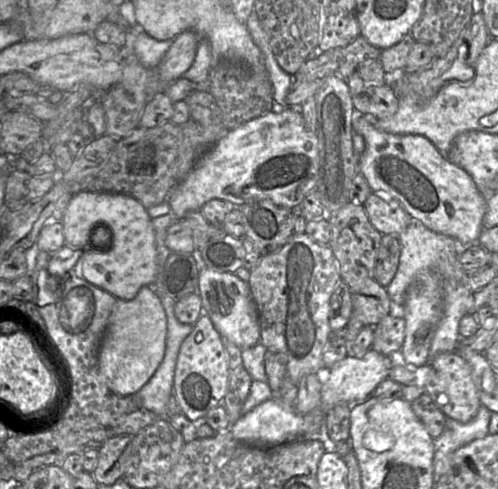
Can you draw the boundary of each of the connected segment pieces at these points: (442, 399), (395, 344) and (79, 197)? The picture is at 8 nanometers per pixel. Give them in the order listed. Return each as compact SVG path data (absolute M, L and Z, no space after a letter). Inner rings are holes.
M444 352L426 363L424 368L415 368L419 382L434 404L447 417L468 423L482 406L468 363L458 352Z
M395 308L394 312L382 318L373 329L373 350L386 356L398 352L405 337L405 320L401 315L401 308Z
M82 191L73 196L62 218L65 245L81 252L78 273L93 286L117 300L133 300L140 289L154 283L159 274L152 220L139 201L129 195Z

